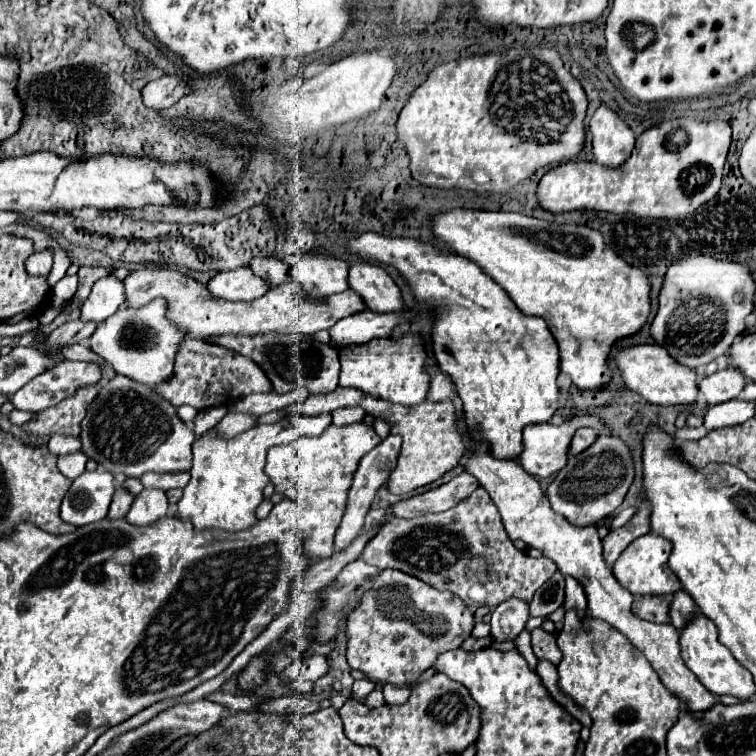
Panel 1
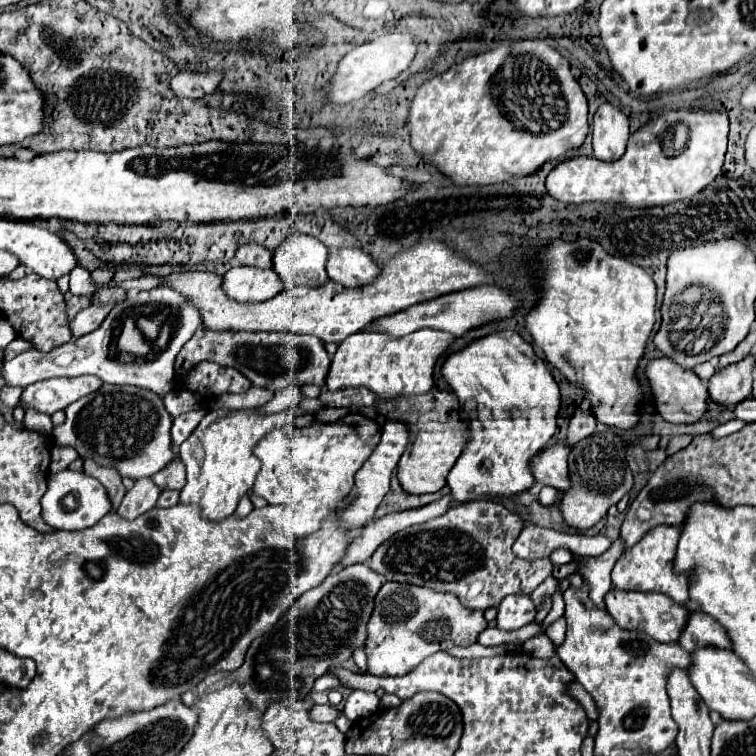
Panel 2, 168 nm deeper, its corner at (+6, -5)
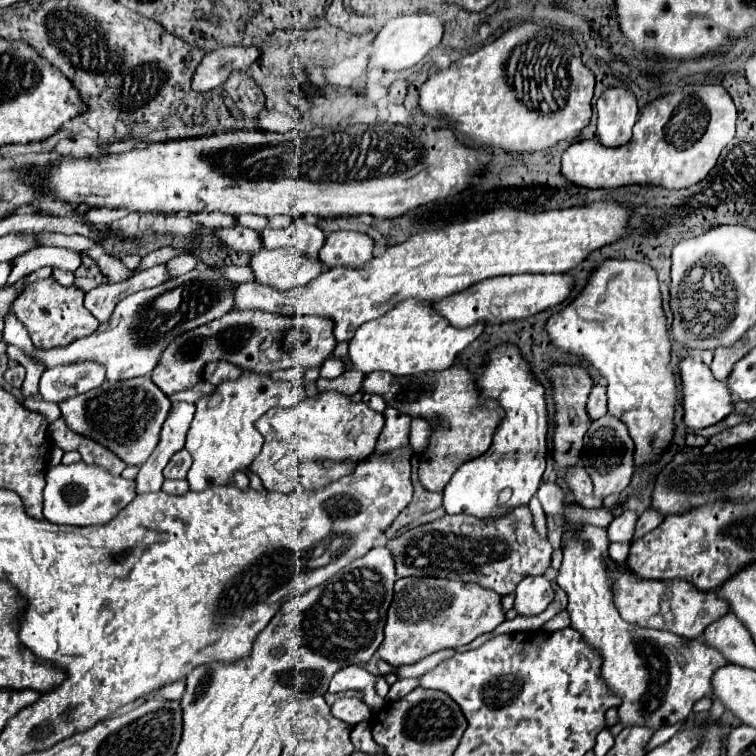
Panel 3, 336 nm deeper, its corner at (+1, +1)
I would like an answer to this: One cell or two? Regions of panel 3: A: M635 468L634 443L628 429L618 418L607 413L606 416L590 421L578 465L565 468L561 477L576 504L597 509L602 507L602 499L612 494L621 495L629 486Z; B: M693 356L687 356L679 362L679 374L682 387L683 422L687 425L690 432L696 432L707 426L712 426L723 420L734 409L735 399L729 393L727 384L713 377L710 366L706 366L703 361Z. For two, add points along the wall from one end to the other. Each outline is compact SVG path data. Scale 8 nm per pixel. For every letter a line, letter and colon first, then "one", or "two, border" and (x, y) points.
A: two, border (578, 465), (589, 476), (593, 495), (601, 499)
B: one

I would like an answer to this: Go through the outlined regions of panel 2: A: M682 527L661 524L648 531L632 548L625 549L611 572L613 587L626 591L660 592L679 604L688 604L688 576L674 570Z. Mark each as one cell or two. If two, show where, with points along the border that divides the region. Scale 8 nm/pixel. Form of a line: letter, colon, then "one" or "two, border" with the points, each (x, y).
A: one

